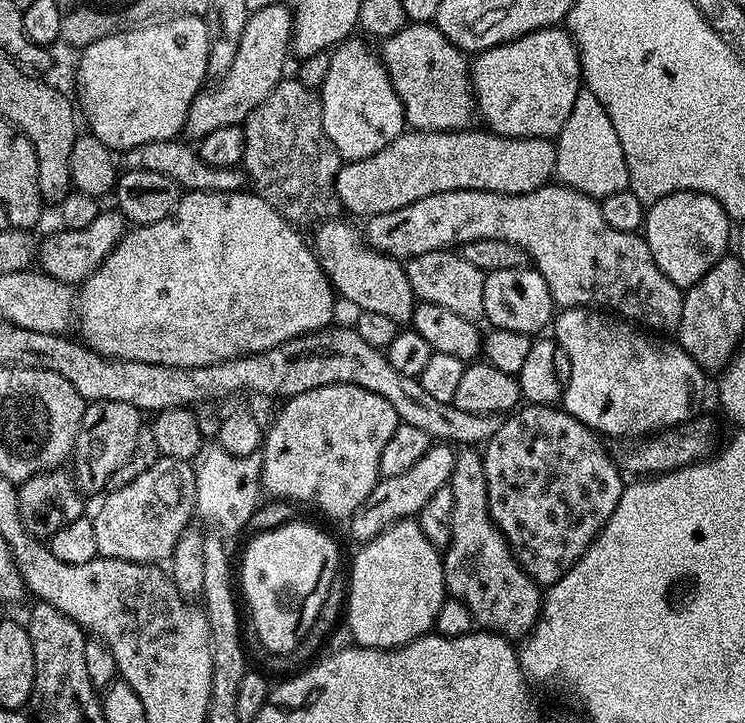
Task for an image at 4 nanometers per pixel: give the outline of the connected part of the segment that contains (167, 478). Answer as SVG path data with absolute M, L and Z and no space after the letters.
M160 456L150 469L122 489L109 491L96 516L91 517L99 555L139 564L159 565L167 561L197 511L195 474L196 469L189 461Z

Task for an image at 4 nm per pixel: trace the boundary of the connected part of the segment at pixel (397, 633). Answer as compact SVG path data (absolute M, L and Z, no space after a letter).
M415 519L400 520L394 526L390 526L382 534L378 534L377 536L374 537L374 539L367 541L367 543L365 543L361 548L364 549L362 549L361 552L357 554L356 561L354 561L352 564L352 580L350 576L350 583L347 585L346 588L346 620L348 616L348 628L350 631L352 631L353 638L356 639L353 641L355 641L355 643L362 648L401 648L402 645L409 644L411 640L417 640L418 637L420 636L429 635L429 633L433 631L434 625L436 623L436 619L438 618L438 610L442 606L442 602L444 601L444 599L446 599L446 589L444 587L444 561L442 559L441 553L430 542L430 538L426 538L426 534L422 534L422 530L420 529L419 523L417 523Z

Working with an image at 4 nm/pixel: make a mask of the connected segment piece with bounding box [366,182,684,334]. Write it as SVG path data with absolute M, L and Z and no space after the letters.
M549 182L526 194L450 190L442 194L430 194L430 198L418 198L418 202L402 206L402 210L390 210L386 214L367 217L366 224L368 247L401 262L412 260L418 254L452 250L478 238L498 238L502 242L514 242L514 246L527 252L531 267L540 272L542 278L546 278L552 303L557 309L591 306L596 310L607 310L656 334L672 334L680 327L684 292L674 286L674 282L670 282L670 278L666 278L662 270L658 270L658 262L654 262L654 254L650 254L650 246L643 235L614 230L614 226L609 226L606 218L602 218L600 200L597 197L588 196L566 184Z

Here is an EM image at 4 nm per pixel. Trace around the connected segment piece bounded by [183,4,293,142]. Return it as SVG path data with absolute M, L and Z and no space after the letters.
M268 4L265 8L258 9L257 12L255 9L249 15L246 30L242 30L242 43L238 45L238 55L234 57L230 70L226 70L226 74L213 83L216 84L213 88L208 86L201 90L186 114L183 135L189 141L198 142L203 136L211 134L221 126L243 125L244 119L280 85L281 80L285 79L284 67L288 64L288 56L290 57L292 47L292 13L293 9L289 5L287 8L284 4Z

